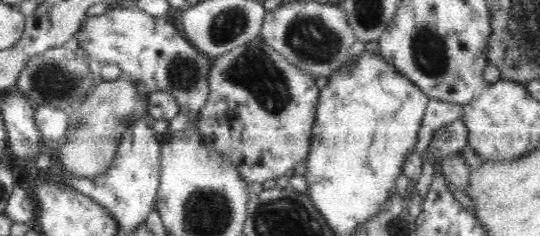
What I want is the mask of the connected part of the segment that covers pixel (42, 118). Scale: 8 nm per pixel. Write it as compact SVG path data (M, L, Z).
M41 104L33 108L36 126L40 134L44 137L44 142L48 140L56 144L58 140L66 137L69 128L69 114L64 109L52 107L50 104Z

